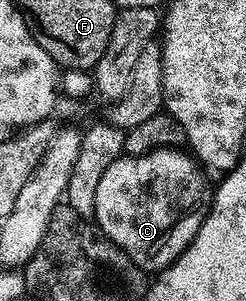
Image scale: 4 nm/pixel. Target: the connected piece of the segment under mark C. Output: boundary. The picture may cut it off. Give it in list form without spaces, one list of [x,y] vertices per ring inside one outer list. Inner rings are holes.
[[[183,148],[155,149],[137,157],[122,155],[106,167],[98,183],[98,191],[94,194],[95,224],[119,249],[126,251],[145,274],[155,275],[174,264],[194,235],[198,235],[198,227],[202,227],[208,210],[212,208],[214,185],[208,182],[207,175],[195,156]]]

